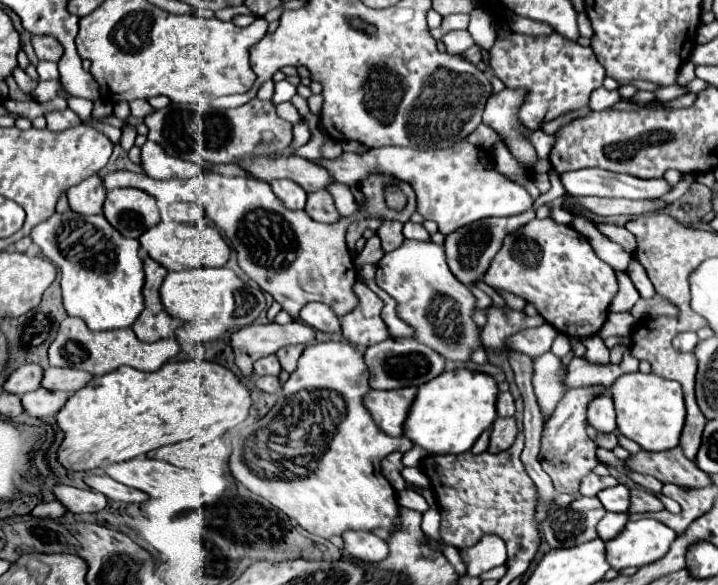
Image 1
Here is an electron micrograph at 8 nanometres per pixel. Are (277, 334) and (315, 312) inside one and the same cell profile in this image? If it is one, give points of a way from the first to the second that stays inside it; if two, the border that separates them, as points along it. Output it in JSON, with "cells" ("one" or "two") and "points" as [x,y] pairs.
{"cells":"two","points":[[299,320],[302,320],[306,325],[309,325],[310,327],[312,327],[312,329],[315,329],[315,332]]}

